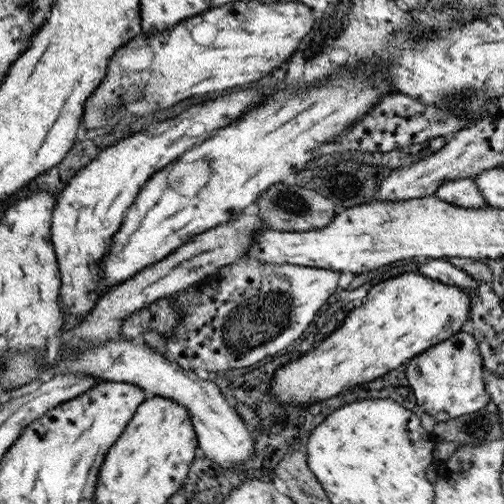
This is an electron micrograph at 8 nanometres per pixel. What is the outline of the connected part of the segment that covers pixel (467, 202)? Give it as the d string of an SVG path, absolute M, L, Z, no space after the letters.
M456 179L442 184L434 193L436 198L460 208L480 208L487 206L487 200L478 192L474 179Z

